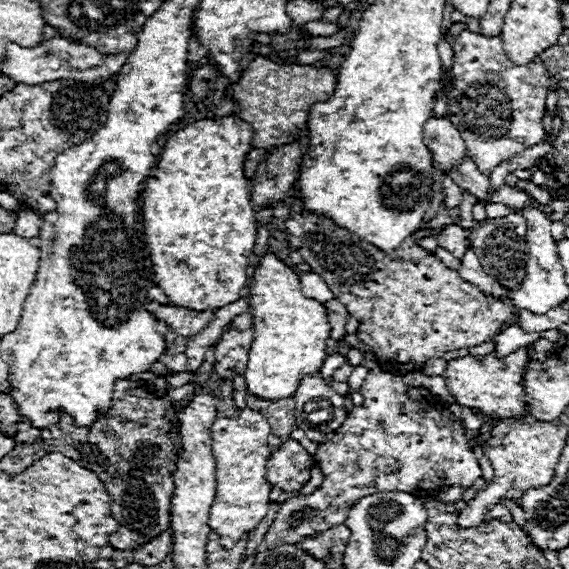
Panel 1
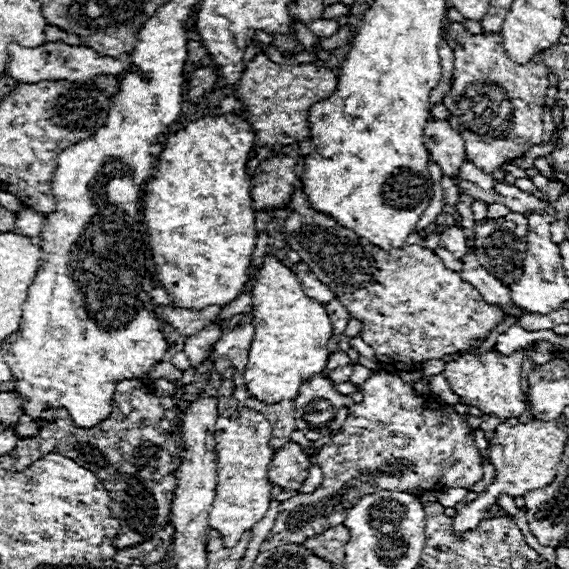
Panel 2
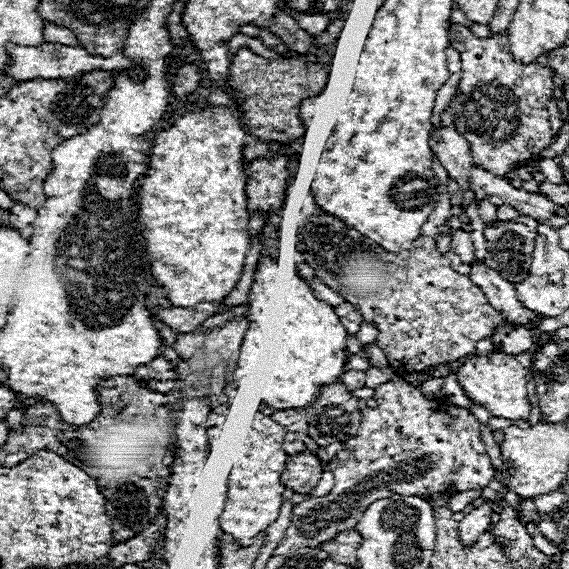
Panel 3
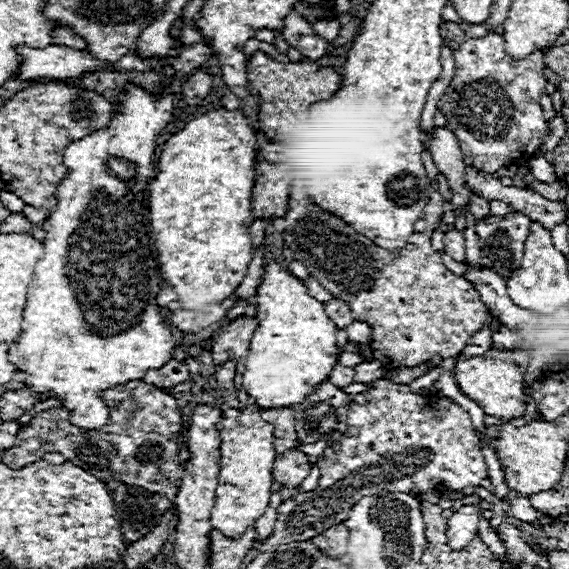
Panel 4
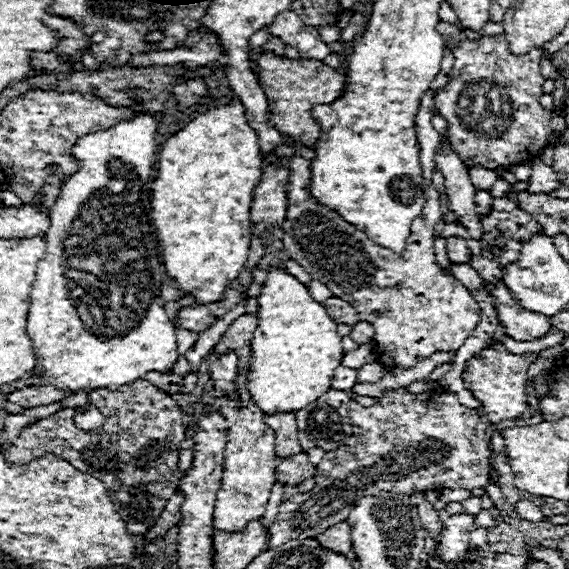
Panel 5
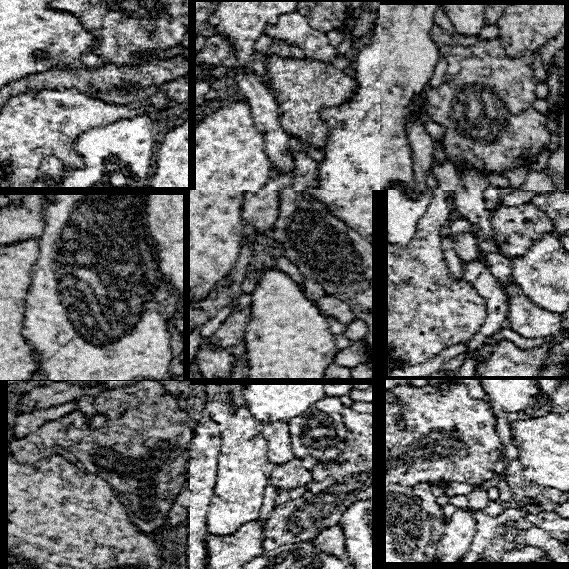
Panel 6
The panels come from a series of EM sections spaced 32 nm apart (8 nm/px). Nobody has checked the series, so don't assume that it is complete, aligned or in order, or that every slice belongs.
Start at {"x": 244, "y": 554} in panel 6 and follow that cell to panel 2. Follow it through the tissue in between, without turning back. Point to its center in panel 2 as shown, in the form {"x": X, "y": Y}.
{"x": 223, "y": 564}

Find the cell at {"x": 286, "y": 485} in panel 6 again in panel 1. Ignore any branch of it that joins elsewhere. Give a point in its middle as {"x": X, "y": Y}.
{"x": 290, "y": 468}

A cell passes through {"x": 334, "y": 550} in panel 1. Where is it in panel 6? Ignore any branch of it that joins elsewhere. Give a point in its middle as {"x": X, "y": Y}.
{"x": 332, "y": 542}

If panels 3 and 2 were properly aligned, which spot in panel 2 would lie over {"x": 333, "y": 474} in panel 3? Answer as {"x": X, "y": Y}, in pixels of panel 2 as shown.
{"x": 320, "y": 470}

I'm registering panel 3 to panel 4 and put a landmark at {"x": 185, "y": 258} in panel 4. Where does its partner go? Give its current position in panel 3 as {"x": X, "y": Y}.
{"x": 179, "y": 256}

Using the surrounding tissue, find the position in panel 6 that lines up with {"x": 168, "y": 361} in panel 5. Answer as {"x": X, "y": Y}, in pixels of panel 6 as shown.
{"x": 161, "y": 366}

